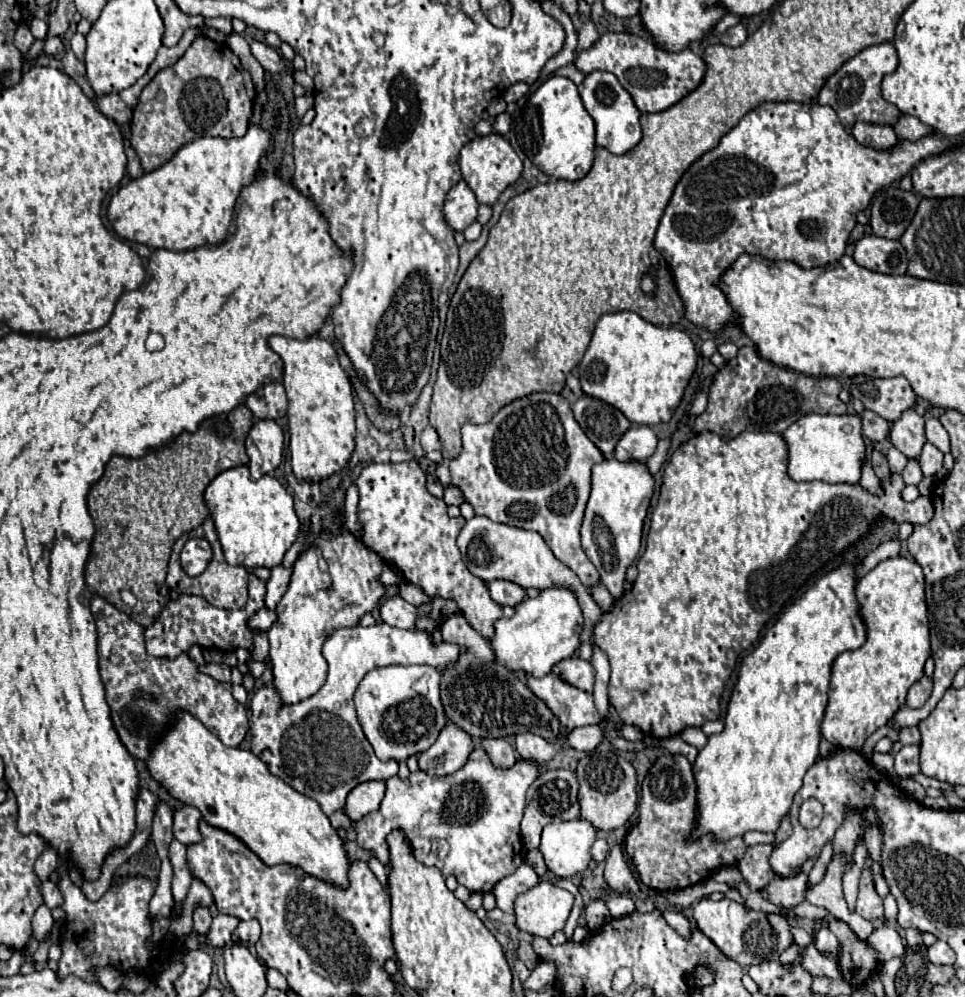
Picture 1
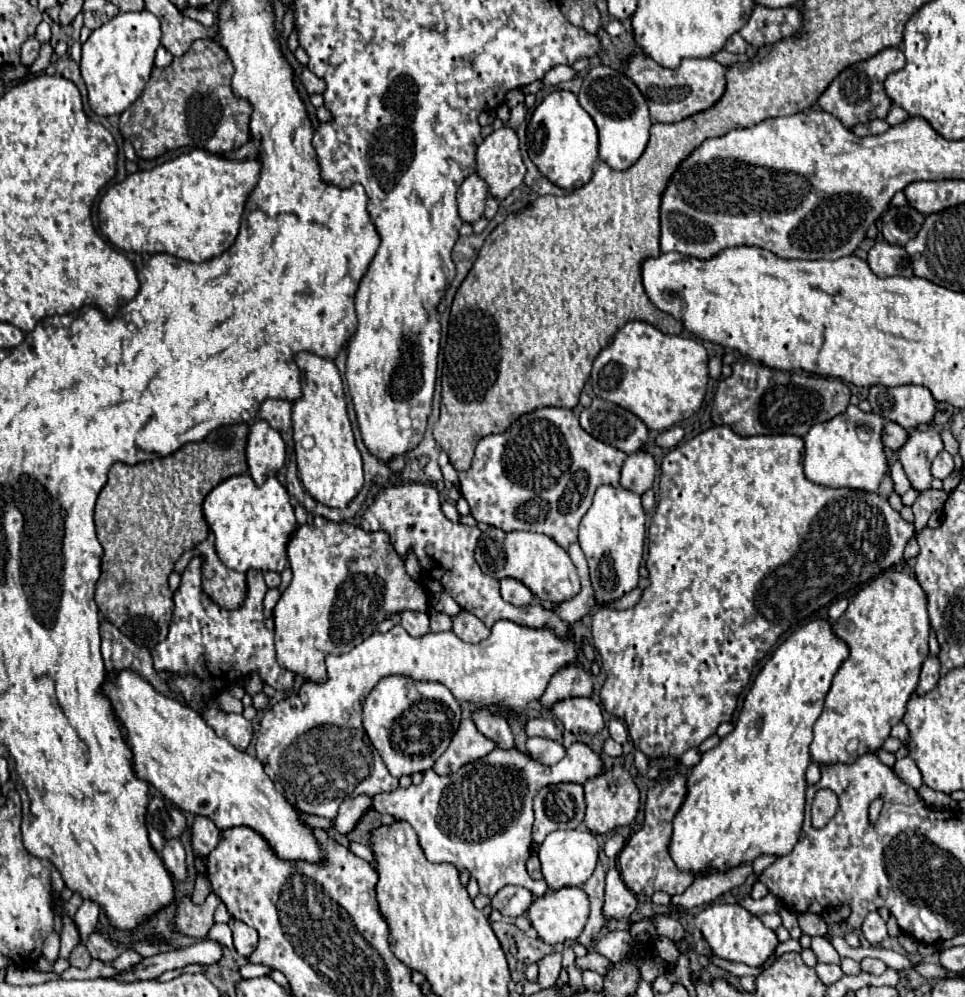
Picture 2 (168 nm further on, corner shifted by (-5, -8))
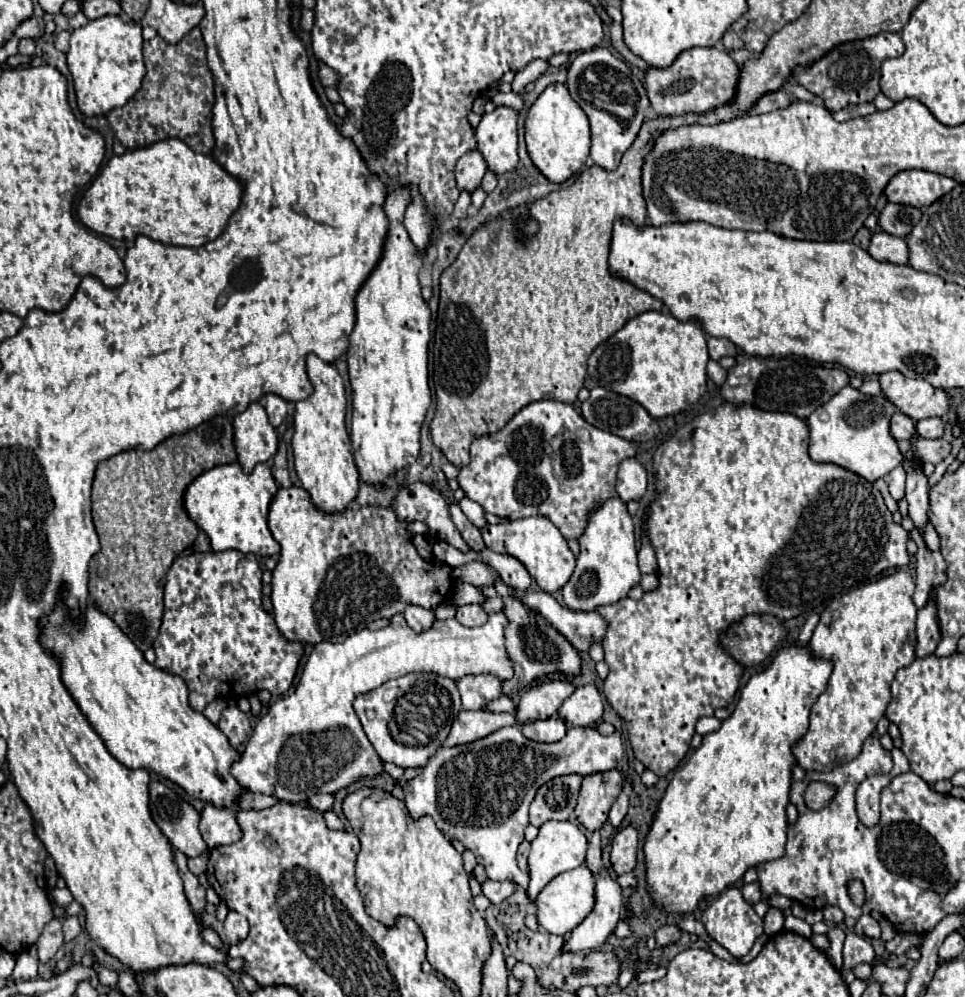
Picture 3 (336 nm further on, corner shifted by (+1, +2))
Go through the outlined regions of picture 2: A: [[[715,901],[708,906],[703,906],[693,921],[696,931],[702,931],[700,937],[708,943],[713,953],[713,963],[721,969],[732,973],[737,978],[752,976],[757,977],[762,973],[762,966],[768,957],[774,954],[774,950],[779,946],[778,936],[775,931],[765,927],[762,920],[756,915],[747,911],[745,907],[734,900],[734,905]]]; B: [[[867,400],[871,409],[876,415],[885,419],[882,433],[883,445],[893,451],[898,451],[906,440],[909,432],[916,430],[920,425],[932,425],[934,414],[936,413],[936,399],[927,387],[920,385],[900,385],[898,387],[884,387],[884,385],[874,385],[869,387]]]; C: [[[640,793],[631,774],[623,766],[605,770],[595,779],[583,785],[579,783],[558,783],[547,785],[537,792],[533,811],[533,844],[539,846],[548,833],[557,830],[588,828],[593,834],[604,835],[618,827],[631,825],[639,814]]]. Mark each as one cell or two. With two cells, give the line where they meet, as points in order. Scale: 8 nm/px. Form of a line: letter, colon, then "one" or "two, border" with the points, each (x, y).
A: two, border (714, 956), (732, 962), (744, 962), (751, 966), (761, 965)
B: two, border (885, 420), (897, 422), (909, 431)
C: two, border (583, 785), (586, 806), (582, 826)

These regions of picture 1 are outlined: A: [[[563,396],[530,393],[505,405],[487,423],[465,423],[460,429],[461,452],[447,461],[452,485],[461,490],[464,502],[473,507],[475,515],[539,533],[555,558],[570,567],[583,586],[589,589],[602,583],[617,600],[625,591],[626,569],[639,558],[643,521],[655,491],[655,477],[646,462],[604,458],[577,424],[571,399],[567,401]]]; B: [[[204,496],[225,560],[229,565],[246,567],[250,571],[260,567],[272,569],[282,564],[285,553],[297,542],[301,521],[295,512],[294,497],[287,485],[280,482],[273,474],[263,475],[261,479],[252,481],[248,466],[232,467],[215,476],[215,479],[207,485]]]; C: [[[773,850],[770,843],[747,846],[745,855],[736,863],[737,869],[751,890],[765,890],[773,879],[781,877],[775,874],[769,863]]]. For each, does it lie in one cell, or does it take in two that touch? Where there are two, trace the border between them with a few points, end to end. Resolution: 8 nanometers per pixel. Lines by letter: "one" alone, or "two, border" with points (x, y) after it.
A: two, border (604, 458), (591, 469), (589, 496), (579, 528), (581, 548), (598, 572), (601, 582)
B: one
C: one

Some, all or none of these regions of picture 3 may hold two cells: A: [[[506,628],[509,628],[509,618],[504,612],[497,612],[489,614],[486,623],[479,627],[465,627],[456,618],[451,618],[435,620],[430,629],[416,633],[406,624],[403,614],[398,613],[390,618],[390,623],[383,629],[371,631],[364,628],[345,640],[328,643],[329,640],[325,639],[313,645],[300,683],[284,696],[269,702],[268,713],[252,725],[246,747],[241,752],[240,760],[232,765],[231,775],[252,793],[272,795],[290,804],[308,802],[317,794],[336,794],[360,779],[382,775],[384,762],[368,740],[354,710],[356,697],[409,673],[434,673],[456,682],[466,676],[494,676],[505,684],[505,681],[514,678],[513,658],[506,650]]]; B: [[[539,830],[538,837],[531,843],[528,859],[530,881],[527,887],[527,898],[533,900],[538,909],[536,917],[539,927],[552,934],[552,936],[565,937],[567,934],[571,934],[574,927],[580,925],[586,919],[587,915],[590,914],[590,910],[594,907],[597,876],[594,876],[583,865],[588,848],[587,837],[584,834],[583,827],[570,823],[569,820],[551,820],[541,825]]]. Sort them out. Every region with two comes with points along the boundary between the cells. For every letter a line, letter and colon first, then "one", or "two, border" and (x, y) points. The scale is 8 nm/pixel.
A: one
B: two, border (582, 865), (580, 864), (557, 874), (538, 893), (534, 901)

